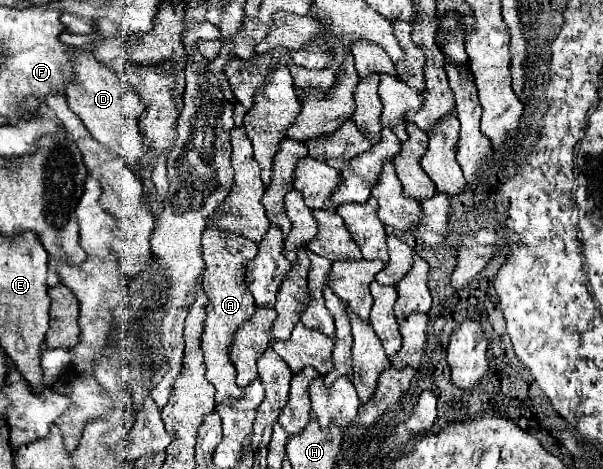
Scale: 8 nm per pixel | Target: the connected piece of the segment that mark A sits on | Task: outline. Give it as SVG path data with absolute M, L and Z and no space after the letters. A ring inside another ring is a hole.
M210 226L202 236L202 248L204 248L204 286L208 288L208 316L204 322L204 362L206 362L206 378L216 388L216 404L222 404L224 400L240 400L244 398L242 390L236 386L236 368L230 360L230 346L234 342L234 334L238 328L242 328L248 320L252 320L256 312L256 304L252 300L252 292L248 292L248 286L244 282L246 264L258 254L258 244L244 238L222 238L220 230Z

